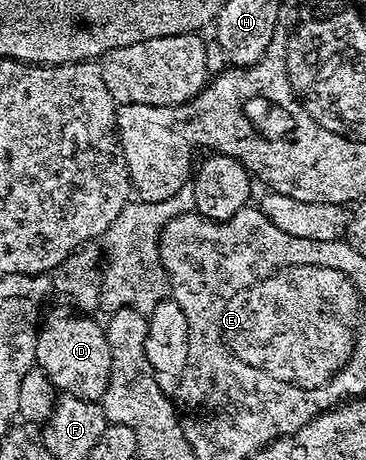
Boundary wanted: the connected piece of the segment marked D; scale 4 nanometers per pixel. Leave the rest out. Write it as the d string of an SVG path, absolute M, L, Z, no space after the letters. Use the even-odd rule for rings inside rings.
M55 309L42 318L38 326L39 338L35 348L35 365L47 376L60 394L102 402L105 387L109 387L109 343L102 324L89 321L88 316L74 317L67 309Z

